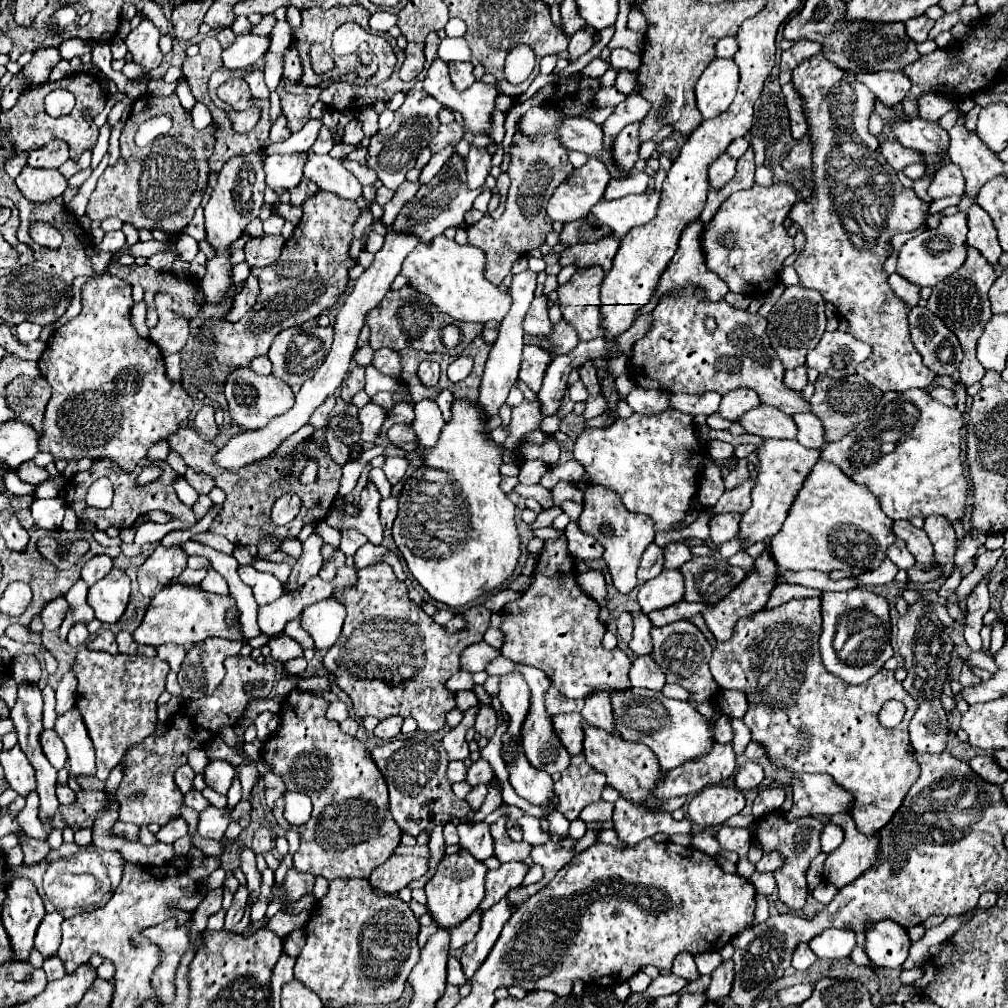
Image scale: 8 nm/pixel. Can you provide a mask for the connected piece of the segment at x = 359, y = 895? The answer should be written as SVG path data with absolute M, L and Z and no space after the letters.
M335 879L329 883L329 893L317 901L311 919L305 925L307 941L295 963L295 979L315 991L327 1007L345 1007L355 1003L391 1003L405 989L407 977L419 961L417 933L419 923L409 909L409 903L399 897L379 897L369 879Z

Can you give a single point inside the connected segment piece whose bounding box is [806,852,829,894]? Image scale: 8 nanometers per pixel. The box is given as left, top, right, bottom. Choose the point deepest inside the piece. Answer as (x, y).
(814, 876)

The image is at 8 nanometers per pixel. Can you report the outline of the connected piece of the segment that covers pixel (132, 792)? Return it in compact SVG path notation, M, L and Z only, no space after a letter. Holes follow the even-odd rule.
M235 655L227 659L225 663L225 679L223 683L213 691L213 695L197 699L195 703L183 701L177 715L169 721L169 731L163 737L149 735L139 747L133 747L125 757L123 763L127 765L125 777L115 793L119 803L119 821L135 823L137 827L157 823L165 825L173 815L179 815L179 807L183 801L183 793L175 789L173 773L187 763L187 751L191 747L197 747L199 743L209 741L213 735L217 735L219 727L223 725L235 725L239 717L243 715L247 703L251 697L269 697L275 685L275 667L269 663L257 663L251 657ZM247 683L265 683L263 687L253 687L249 693L245 691Z

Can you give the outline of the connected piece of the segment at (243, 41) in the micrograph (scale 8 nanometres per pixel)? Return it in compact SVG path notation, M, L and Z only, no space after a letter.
M239 35L239 37L235 37L231 47L223 49L221 57L227 67L241 69L241 67L253 65L267 49L269 49L269 37Z

